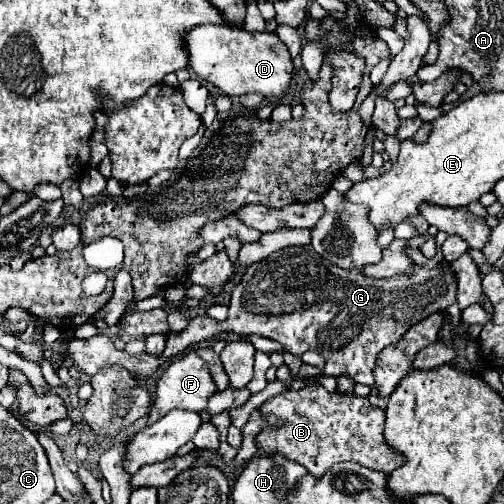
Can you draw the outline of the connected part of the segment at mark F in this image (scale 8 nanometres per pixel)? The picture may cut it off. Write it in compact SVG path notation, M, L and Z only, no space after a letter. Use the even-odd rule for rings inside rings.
M189 351L183 357L175 359L165 369L163 377L159 379L159 383L157 383L157 399L153 403L153 409L151 409L151 415L149 415L149 423L155 423L163 415L167 415L171 409L187 409L187 411L201 413L201 411L207 409L209 397L213 397L215 393L217 393L217 385L211 379L207 363L195 351Z

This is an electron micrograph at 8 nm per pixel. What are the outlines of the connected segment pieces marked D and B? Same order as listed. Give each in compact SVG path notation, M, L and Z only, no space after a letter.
M197 25L183 37L193 73L217 87L223 95L239 97L257 91L265 97L279 99L291 81L293 59L277 33L249 33L243 27L229 25Z
M309 383L307 387L293 391L287 389L261 405L261 413L277 415L281 427L265 427L255 439L257 447L265 453L281 453L287 459L301 463L311 475L323 475L331 465L341 461L355 461L373 471L391 473L403 463L403 455L397 455L383 437L385 411L373 407L369 399L357 395L329 393L319 383Z

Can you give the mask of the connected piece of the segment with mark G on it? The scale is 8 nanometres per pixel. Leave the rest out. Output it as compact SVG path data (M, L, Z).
M311 245L287 247L281 251L275 251L273 255L247 267L247 271L243 273L243 281L239 285L235 285L235 289L231 293L227 321L215 321L205 313L191 317L187 327L181 333L173 331L167 335L167 343L165 343L165 349L161 355L149 355L149 353L129 355L125 351L117 351L113 341L103 333L97 333L95 337L89 337L89 339L71 339L65 343L67 345L65 351L73 359L73 365L77 369L85 371L87 375L95 375L105 365L121 365L129 373L137 375L137 379L149 379L165 363L169 363L171 359L185 353L185 349L195 347L203 341L211 341L217 335L231 331L237 335L269 337L269 339L281 343L283 349L293 355L303 355L309 349L319 351L325 357L323 375L331 375L331 377L349 375L357 383L373 387L375 385L373 369L375 369L377 355L383 351L383 347L387 347L387 343L397 343L411 325L423 321L431 313L447 309L455 301L457 301L457 281L455 281L455 275L451 273L451 267L447 267L447 271L443 271L441 267L433 267L433 269L417 267L417 275L411 275L411 277L399 275L399 277L389 277L389 279L373 279L373 277L363 275L361 269L347 271L347 269L335 267L327 259L321 259L321 255L317 255Z

